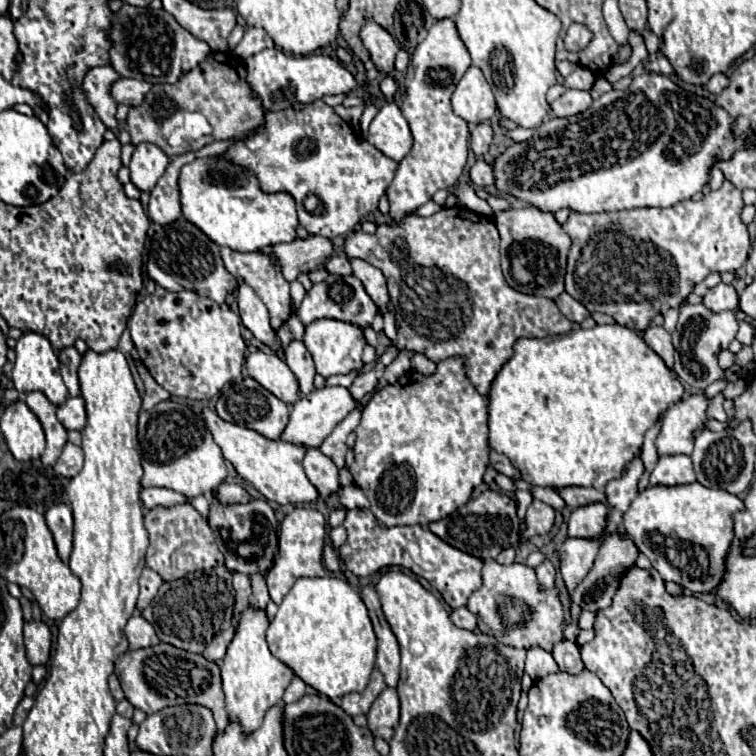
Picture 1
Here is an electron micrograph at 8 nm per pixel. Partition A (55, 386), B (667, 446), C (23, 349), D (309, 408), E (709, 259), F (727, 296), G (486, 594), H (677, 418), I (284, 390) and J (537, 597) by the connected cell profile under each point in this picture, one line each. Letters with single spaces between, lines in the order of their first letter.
A C
B H
D
E
F
G J
I

